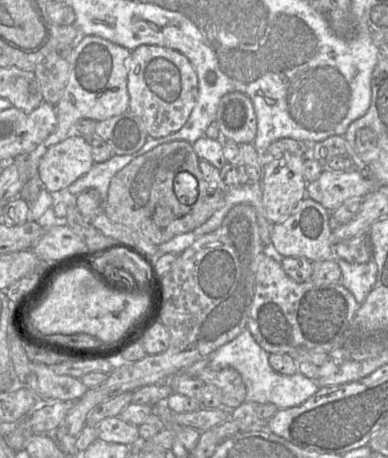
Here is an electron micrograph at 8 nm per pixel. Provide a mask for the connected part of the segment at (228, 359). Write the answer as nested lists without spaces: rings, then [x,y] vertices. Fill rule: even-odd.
[[[244,329],[235,339],[219,347],[206,359],[211,367],[235,369],[246,386],[246,401],[257,405],[273,404],[278,410],[296,407],[320,389],[313,380],[300,373],[284,375],[274,371],[269,364],[269,353],[255,341],[248,329]]]

